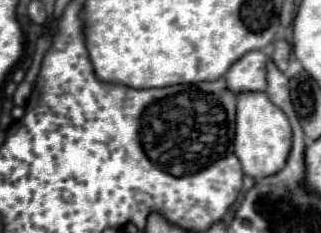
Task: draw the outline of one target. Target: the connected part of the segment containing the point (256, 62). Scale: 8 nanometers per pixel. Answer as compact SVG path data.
M249 51L239 61L231 65L225 79L233 93L241 91L265 91L267 79L265 79L265 65L269 57L263 51Z

